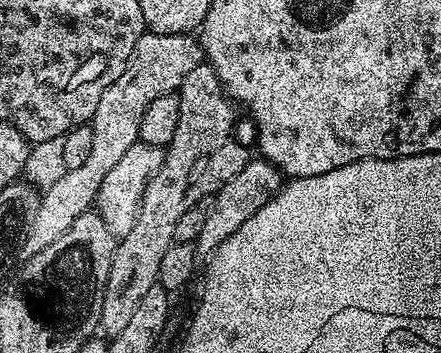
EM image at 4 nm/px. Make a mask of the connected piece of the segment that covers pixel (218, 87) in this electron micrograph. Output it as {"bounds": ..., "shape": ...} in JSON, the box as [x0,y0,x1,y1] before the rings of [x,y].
{"bounds":[98,64,248,336],"shape":[[[209,64],[192,68],[176,93],[180,100],[176,136],[172,136],[170,145],[165,147],[163,166],[150,177],[144,188],[132,232],[114,247],[108,280],[102,289],[98,321],[101,333],[106,336],[119,334],[128,325],[132,311],[136,304],[140,304],[140,296],[157,283],[160,259],[175,243],[176,220],[180,220],[188,208],[205,203],[217,194],[218,189],[228,184],[228,180],[232,180],[248,161],[245,148],[233,138],[235,107],[232,99]]]}

